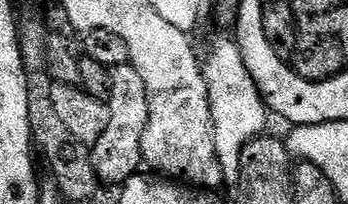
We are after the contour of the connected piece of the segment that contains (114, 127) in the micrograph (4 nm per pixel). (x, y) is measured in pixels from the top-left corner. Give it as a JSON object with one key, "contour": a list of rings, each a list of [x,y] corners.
{"contour":[[[133,64],[116,66],[110,70],[112,92],[108,103],[112,118],[103,135],[92,145],[90,155],[99,183],[118,182],[125,184],[134,174],[139,173],[142,161],[142,141],[150,119],[150,93],[144,84],[144,76],[136,72]]]}

